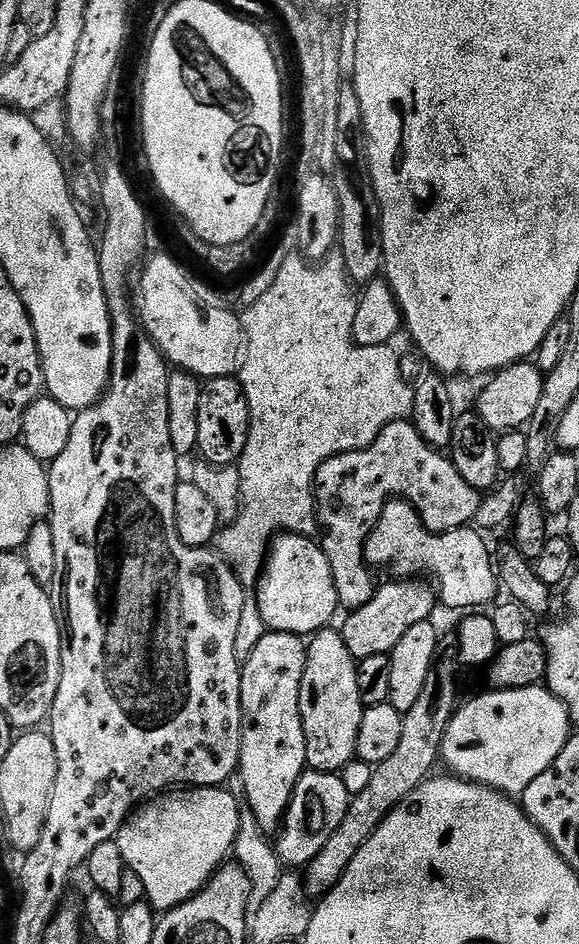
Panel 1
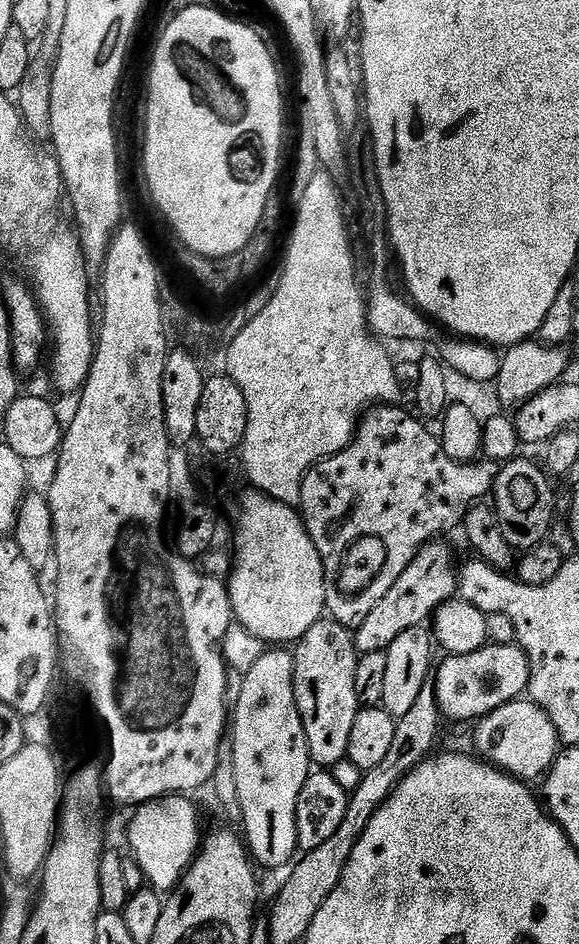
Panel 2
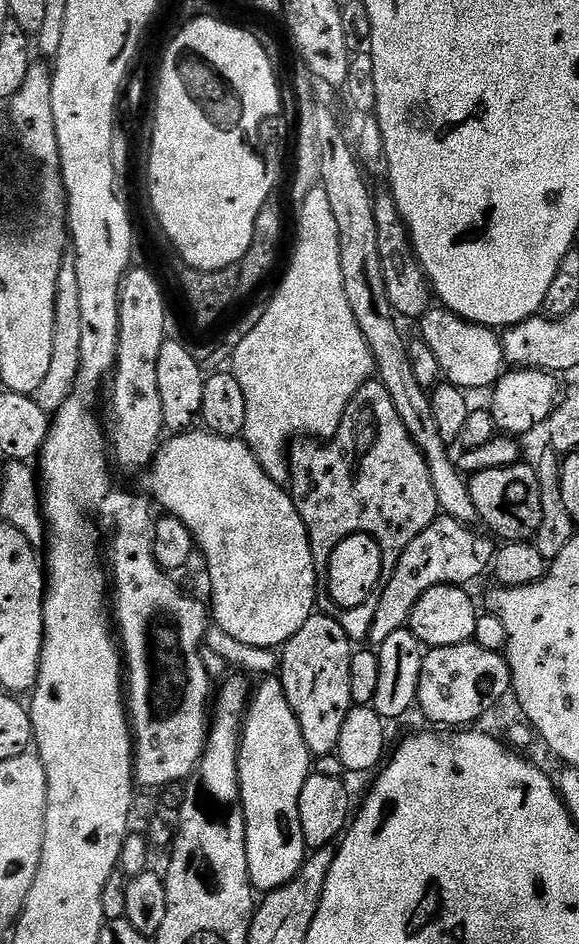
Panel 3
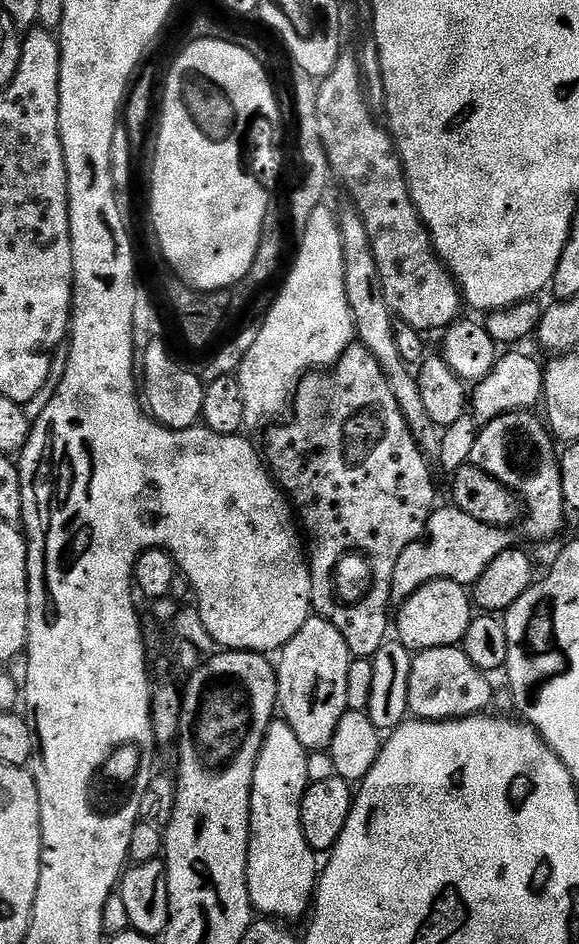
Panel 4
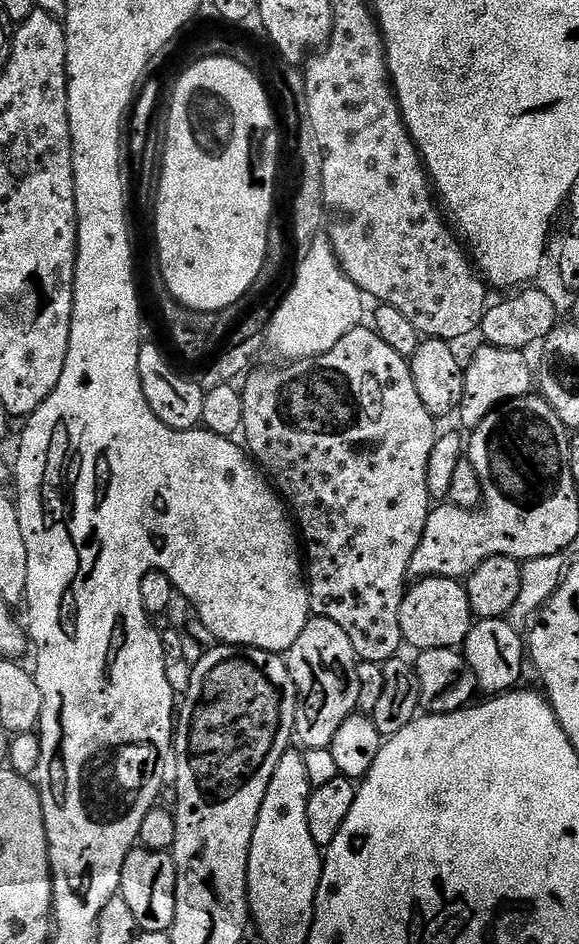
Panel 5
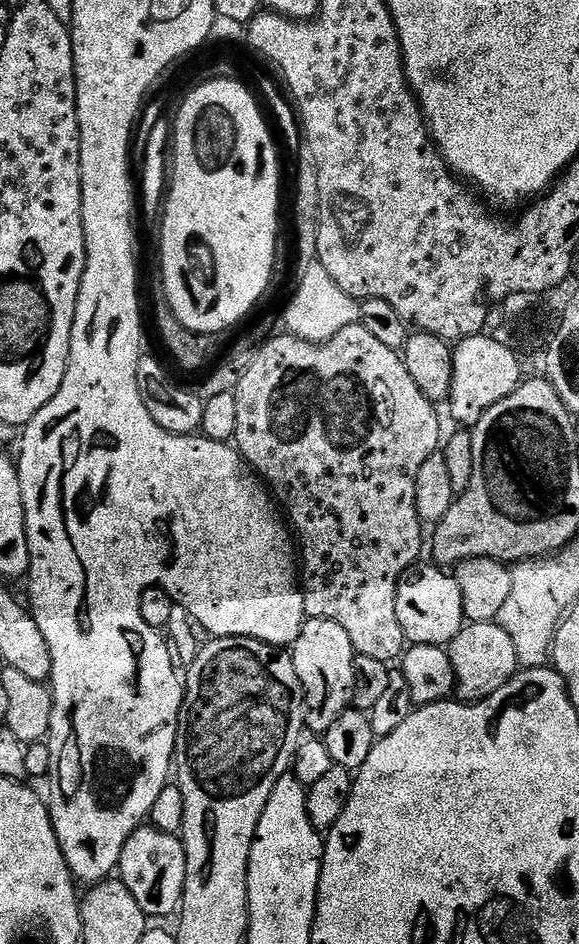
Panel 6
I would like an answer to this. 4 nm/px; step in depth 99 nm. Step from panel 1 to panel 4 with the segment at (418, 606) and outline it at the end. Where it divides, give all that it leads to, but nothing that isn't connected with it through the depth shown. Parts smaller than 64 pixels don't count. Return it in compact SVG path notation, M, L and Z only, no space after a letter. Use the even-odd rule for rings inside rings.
M455 506L447 507L437 507L428 519L423 537L402 550L402 558L398 558L392 579L393 605L403 604L431 580L453 580L465 586L475 585L486 566L490 566L490 562L510 546L509 529L483 524Z

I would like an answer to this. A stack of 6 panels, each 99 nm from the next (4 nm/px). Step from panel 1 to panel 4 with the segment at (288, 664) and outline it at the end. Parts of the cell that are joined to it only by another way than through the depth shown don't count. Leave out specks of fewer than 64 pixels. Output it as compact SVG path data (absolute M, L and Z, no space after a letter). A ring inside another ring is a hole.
M274 722L268 727L268 734L264 737L264 745L260 751L260 757L256 763L256 773L254 774L254 782L252 783L252 794L250 796L250 830L248 831L248 893L252 899L252 907L257 913L263 914L268 918L275 918L280 922L289 922L288 920L296 920L300 915L307 913L310 908L310 901L313 899L318 883L318 864L316 868L317 853L306 842L306 834L302 834L302 818L300 817L300 807L302 806L302 798L304 791L307 790L310 783L306 774L306 762L308 761L308 752L302 746L302 742L298 742L298 738L294 734L294 730L286 722Z

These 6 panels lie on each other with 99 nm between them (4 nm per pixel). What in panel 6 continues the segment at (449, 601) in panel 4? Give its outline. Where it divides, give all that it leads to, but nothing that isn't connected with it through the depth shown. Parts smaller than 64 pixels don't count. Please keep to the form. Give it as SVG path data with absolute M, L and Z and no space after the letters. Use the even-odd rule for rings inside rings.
M435 563L413 566L400 577L396 587L396 613L398 626L402 626L405 641L414 644L447 646L465 626L462 590L458 590L455 575L448 576L443 567Z

